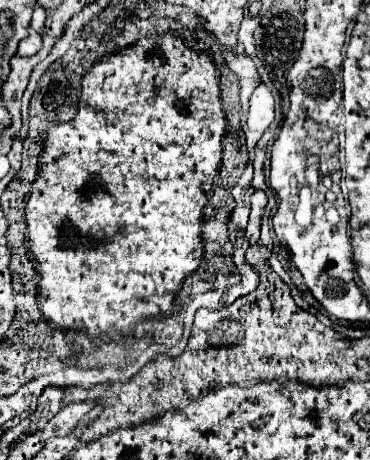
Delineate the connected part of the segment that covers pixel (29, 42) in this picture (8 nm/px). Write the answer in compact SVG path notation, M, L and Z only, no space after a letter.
M29 28L29 36L19 42L17 54L19 54L19 56L31 56L31 54L35 54L39 48L41 48L41 36L39 36L35 30Z

